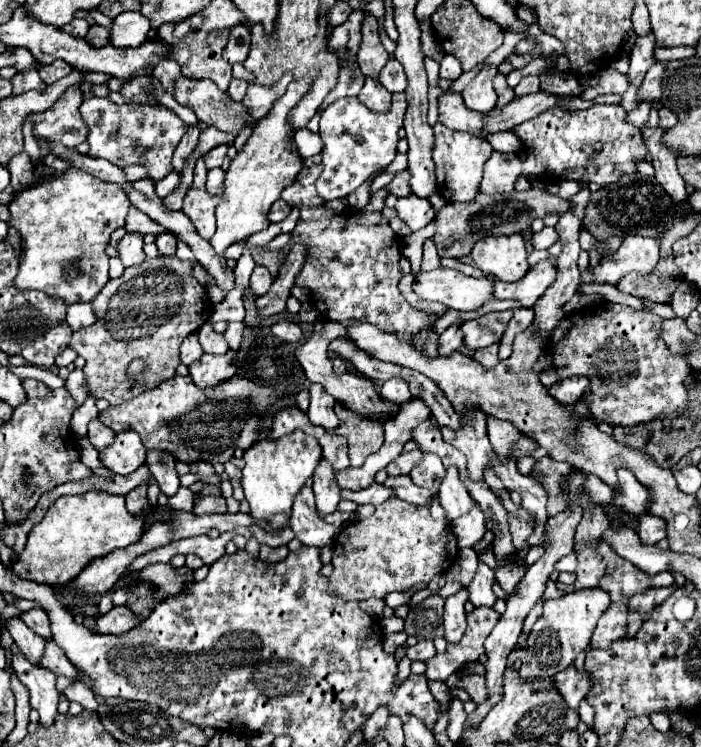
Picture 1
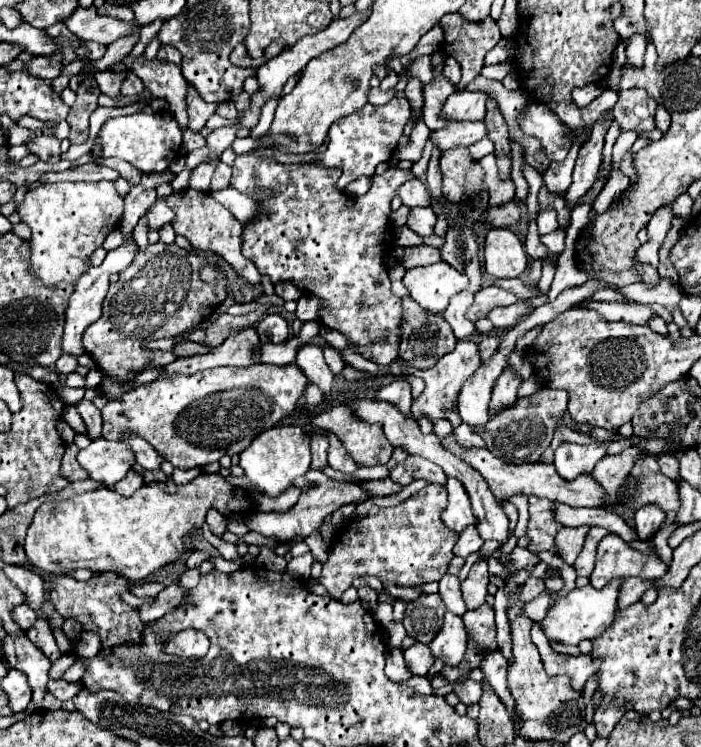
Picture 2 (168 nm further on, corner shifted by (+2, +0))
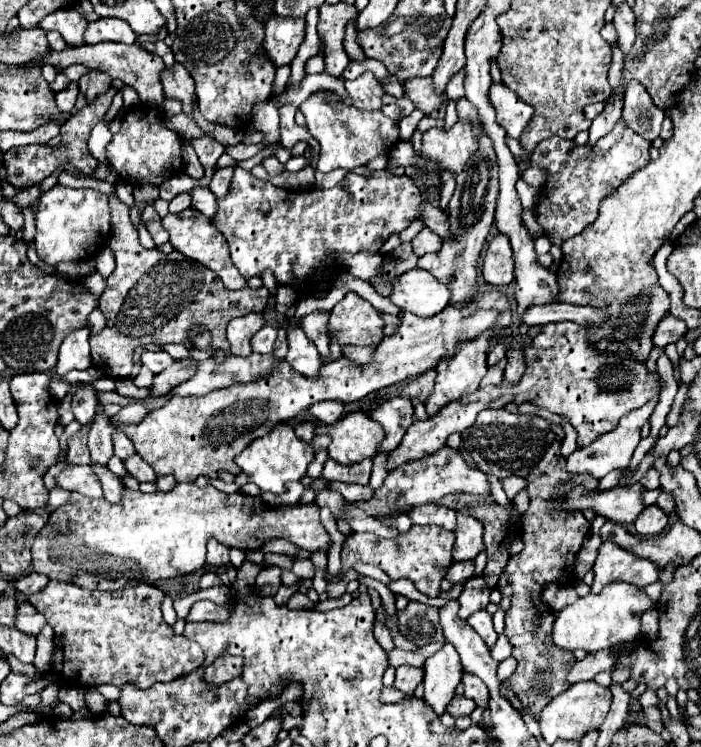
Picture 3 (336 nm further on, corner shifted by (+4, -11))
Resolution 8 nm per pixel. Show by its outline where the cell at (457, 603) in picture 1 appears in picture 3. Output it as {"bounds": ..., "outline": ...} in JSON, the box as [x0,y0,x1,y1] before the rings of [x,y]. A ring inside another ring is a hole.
{"bounds":[424,643,462,715],"outline":[[[446,643],[438,653],[426,659],[424,665],[424,701],[442,715],[446,705],[456,695],[462,679],[462,663],[454,645]]]}

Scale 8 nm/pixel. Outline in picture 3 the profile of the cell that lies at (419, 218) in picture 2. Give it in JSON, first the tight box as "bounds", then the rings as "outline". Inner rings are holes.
{"bounds":[412,227,442,257],"outline":[[[424,227],[424,229],[412,239],[412,247],[414,247],[414,253],[416,253],[418,257],[422,257],[422,255],[426,255],[426,253],[436,253],[436,251],[440,249],[440,243],[442,243],[442,239],[440,239],[436,233],[428,231],[428,227]]]}

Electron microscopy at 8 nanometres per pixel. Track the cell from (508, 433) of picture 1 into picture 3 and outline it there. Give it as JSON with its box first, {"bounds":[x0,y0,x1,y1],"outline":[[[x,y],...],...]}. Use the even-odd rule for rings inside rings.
{"bounds":[504,347,524,383],"outline":[[[514,347],[512,351],[508,351],[506,357],[508,357],[508,365],[504,371],[504,381],[518,383],[520,377],[524,375],[524,357],[520,355],[520,347]]]}

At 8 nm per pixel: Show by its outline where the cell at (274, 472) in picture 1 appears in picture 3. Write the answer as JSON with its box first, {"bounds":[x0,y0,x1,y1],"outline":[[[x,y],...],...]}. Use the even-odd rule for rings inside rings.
{"bounds":[236,423,314,495],"outline":[[[278,423],[268,435],[254,439],[240,455],[236,455],[236,463],[248,475],[248,479],[256,483],[262,491],[270,491],[276,495],[286,491],[286,483],[300,481],[306,475],[306,469],[312,459],[314,459],[312,447],[300,441],[288,423],[284,425]]]}

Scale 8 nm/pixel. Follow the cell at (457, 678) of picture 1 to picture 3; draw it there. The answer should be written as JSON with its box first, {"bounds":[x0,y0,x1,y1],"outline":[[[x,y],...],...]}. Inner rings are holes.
{"bounds":[446,695,476,717],"outline":[[[456,695],[456,697],[452,699],[452,703],[448,703],[448,707],[446,707],[446,711],[448,711],[452,717],[470,715],[474,709],[476,709],[474,699],[468,699],[468,697],[464,697],[464,695]]]}

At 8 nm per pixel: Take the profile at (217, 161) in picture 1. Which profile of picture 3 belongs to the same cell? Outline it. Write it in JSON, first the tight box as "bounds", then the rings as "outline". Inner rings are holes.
{"bounds":[170,191,192,213],"outline":[[[188,191],[176,195],[172,201],[170,201],[170,213],[178,213],[178,211],[184,211],[192,205],[192,195]]]}

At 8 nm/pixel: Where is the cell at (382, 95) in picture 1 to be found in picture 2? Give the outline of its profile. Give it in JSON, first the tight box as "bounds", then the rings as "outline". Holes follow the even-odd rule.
{"bounds":[368,88,396,106],"outline":[[[372,88],[370,90],[370,96],[368,96],[368,102],[372,106],[378,106],[378,104],[386,104],[388,100],[392,100],[396,96],[396,90],[380,90],[380,88]]]}

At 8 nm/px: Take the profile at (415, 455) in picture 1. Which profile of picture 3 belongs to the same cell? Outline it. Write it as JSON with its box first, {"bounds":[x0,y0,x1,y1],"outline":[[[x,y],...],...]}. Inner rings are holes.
{"bounds":[406,503,456,531],"outline":[[[426,503],[426,505],[420,505],[420,507],[412,507],[406,515],[412,519],[412,523],[418,523],[418,525],[434,523],[434,525],[440,525],[448,531],[456,529],[456,511],[450,511],[442,505]]]}

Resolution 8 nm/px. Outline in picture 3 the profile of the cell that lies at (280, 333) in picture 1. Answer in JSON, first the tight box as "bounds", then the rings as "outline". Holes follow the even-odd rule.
{"bounds":[252,325,278,353],"outline":[[[264,325],[254,337],[252,337],[252,351],[254,353],[272,353],[276,343],[278,329],[272,325]]]}

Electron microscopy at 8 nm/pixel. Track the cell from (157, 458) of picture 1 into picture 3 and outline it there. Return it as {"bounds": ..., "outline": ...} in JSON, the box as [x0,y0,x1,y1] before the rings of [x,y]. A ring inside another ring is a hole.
{"bounds":[112,431,136,461],"outline":[[[114,431],[112,441],[114,441],[114,455],[116,455],[116,457],[120,457],[122,461],[136,453],[136,451],[134,451],[134,447],[132,447],[132,441],[130,441],[122,431]]]}

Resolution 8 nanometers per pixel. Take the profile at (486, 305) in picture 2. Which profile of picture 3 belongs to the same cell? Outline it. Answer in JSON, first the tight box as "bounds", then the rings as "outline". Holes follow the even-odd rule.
{"bounds":[118,305,498,483],"outline":[[[448,305],[432,319],[420,319],[412,313],[404,313],[398,333],[380,341],[368,367],[356,367],[356,363],[348,363],[348,359],[340,357],[320,367],[320,379],[304,379],[298,371],[292,371],[286,361],[282,361],[276,369],[272,369],[268,379],[214,389],[202,397],[172,397],[164,407],[150,411],[140,423],[118,425],[118,429],[132,439],[136,453],[158,475],[174,475],[178,483],[194,483],[200,475],[216,477],[220,469],[236,475],[240,471],[236,471],[234,457],[256,437],[268,435],[276,423],[290,421],[316,401],[332,399],[340,403],[354,403],[372,391],[434,369],[442,357],[456,353],[460,343],[474,341],[486,333],[496,319],[498,311],[478,309],[472,315],[464,315],[460,305]]]}

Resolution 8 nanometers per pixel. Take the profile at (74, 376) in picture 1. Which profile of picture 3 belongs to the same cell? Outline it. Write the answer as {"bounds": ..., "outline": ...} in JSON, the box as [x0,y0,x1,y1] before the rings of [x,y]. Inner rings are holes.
{"bounds":[68,431,90,463],"outline":[[[76,431],[70,439],[68,439],[68,463],[90,463],[90,451],[88,451],[88,443],[86,443],[88,435],[84,431]]]}

